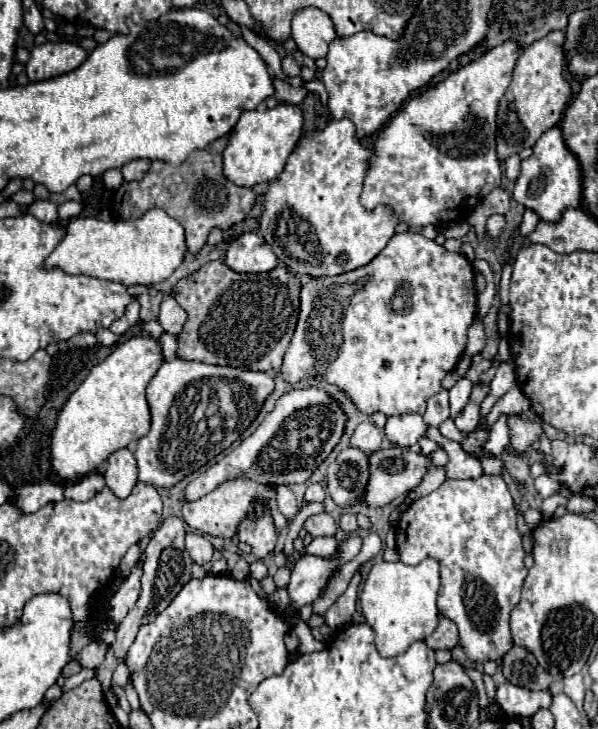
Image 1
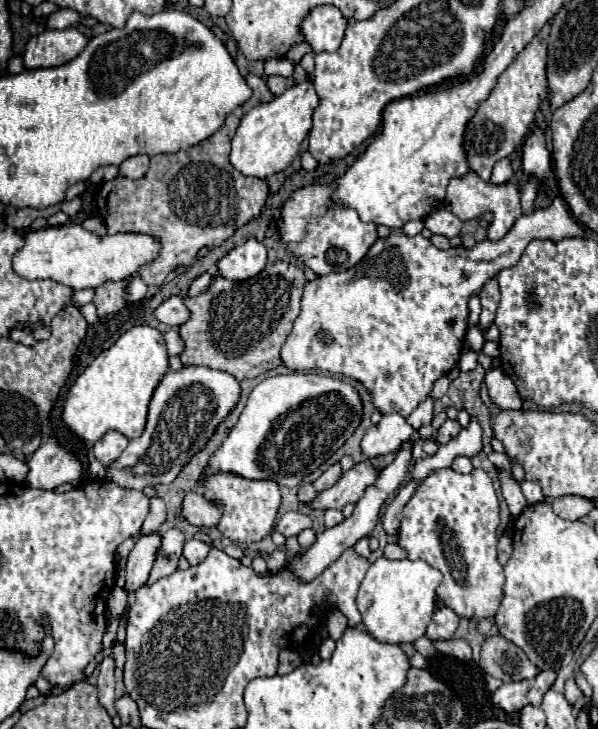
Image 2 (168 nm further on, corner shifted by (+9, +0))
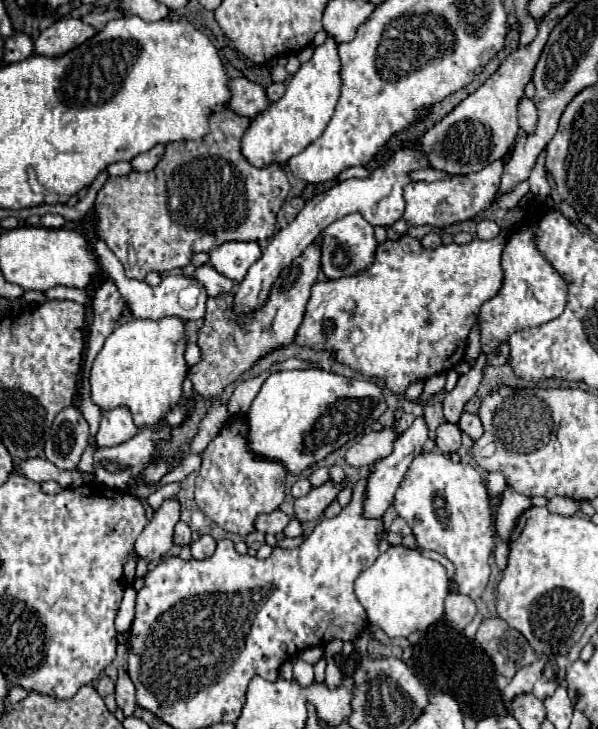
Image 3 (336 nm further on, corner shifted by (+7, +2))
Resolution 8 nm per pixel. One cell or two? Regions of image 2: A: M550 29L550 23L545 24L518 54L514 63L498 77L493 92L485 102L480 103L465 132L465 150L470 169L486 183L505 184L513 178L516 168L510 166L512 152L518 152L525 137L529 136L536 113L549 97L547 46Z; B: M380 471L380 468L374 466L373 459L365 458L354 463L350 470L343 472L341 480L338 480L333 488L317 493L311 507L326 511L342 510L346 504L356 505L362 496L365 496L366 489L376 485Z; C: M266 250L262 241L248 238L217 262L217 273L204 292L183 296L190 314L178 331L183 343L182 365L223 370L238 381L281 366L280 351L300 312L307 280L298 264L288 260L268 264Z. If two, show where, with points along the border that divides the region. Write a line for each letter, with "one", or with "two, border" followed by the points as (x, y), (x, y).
A: two, border (511, 158), (508, 156), (502, 157), (493, 166), (489, 182)
B: one
C: two, border (268, 264), (255, 275), (246, 279), (229, 279), (217, 273)

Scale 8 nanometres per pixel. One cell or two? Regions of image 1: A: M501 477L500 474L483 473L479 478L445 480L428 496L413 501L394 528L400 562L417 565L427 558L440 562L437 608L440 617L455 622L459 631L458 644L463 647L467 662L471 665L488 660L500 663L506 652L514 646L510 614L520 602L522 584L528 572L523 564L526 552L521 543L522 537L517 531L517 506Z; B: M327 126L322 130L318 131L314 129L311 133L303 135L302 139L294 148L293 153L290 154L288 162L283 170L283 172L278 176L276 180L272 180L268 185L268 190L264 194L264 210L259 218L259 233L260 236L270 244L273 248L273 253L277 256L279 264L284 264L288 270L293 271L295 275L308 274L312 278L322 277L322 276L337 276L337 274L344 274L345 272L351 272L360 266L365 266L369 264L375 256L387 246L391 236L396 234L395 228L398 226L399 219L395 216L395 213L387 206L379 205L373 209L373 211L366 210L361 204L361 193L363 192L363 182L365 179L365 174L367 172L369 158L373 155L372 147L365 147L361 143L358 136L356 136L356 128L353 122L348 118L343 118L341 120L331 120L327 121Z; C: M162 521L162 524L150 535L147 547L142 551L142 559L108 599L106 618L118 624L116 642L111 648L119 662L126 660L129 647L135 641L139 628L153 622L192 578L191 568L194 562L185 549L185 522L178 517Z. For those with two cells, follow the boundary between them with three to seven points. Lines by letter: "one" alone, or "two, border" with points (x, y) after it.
A: one
B: one
C: two, border (142, 558), (139, 595), (132, 608), (118, 625)

